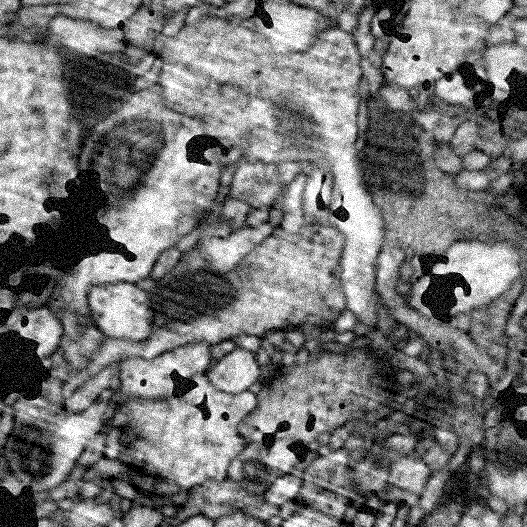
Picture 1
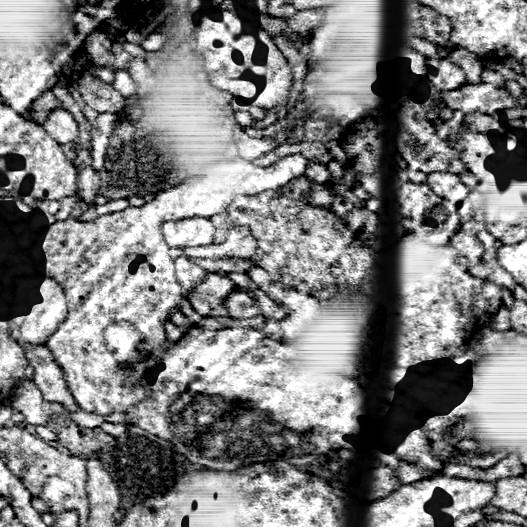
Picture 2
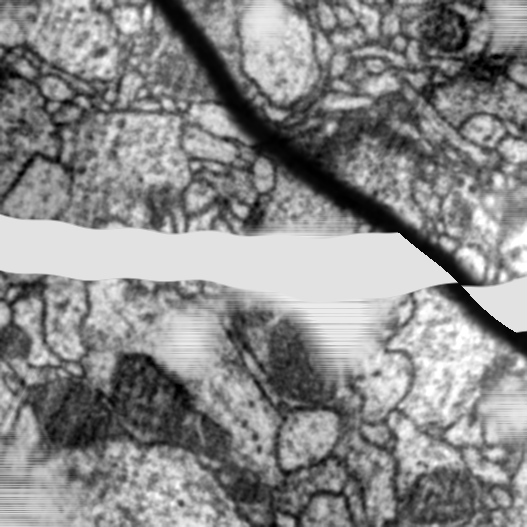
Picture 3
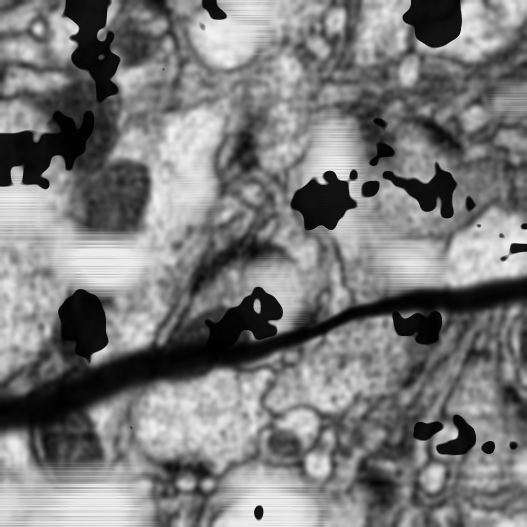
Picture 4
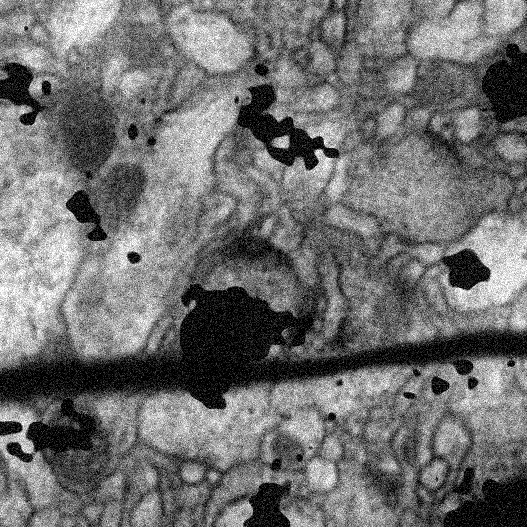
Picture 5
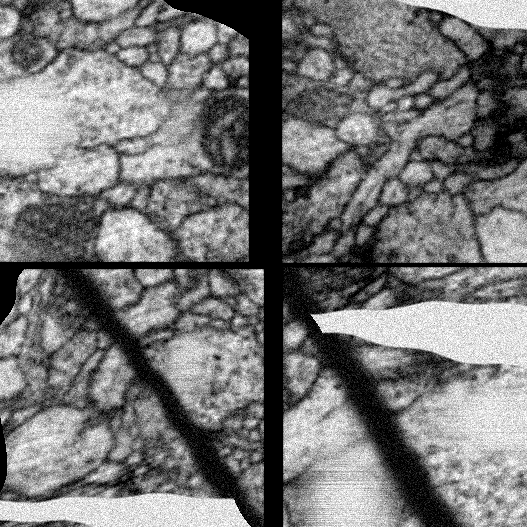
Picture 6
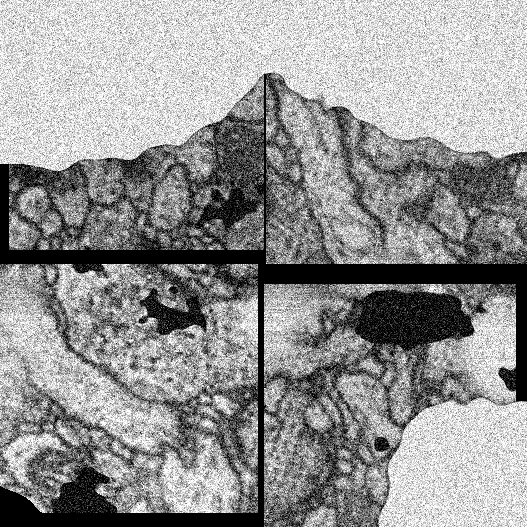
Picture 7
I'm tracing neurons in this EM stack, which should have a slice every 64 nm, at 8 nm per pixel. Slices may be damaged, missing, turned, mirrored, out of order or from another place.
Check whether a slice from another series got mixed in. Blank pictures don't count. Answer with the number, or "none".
none

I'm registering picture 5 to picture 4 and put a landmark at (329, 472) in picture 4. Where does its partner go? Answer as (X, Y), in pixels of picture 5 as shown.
(334, 480)

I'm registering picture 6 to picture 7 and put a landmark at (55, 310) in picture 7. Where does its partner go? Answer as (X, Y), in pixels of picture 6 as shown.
(187, 325)

